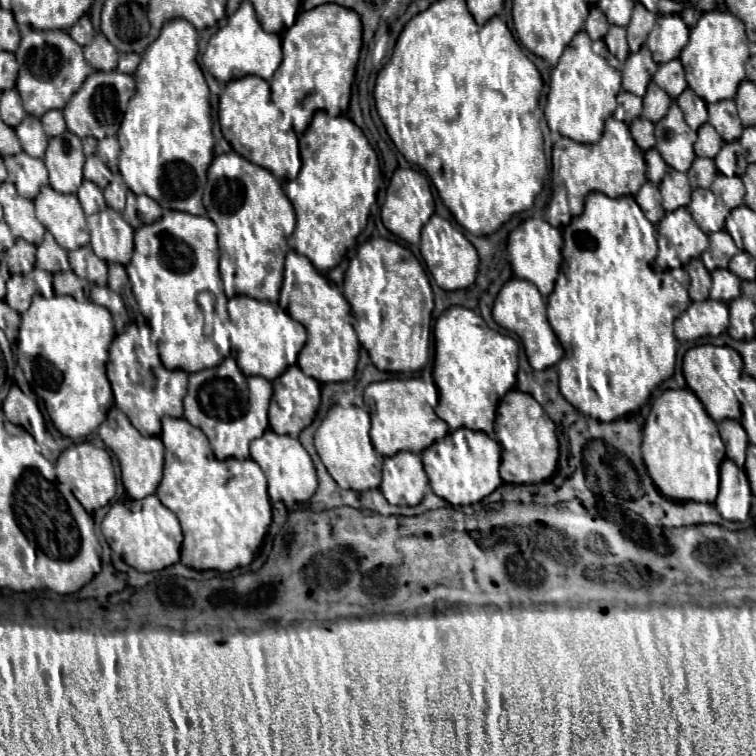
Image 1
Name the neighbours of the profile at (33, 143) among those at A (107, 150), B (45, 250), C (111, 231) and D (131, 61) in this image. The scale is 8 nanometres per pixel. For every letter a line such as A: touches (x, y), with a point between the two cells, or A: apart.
A: apart
B: apart
C: apart
D: apart

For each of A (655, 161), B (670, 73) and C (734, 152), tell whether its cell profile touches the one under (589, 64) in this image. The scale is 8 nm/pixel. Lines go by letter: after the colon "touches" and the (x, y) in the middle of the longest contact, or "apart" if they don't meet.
A: apart
B: apart
C: apart

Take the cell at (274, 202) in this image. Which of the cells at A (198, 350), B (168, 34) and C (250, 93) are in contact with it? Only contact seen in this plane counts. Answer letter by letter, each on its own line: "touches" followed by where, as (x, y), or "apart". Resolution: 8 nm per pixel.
A: touches (219, 256)
B: touches (205, 185)
C: touches (256, 164)

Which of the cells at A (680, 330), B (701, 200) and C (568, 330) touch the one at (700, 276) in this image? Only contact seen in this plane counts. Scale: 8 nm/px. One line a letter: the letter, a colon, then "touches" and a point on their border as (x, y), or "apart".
A: touches (700, 301)
B: apart
C: touches (689, 283)

